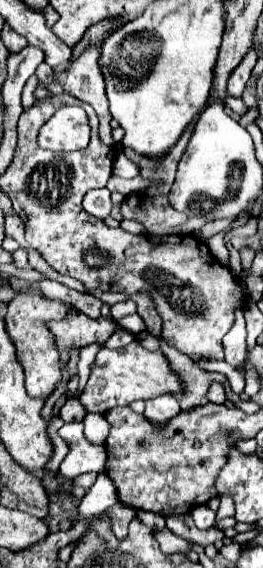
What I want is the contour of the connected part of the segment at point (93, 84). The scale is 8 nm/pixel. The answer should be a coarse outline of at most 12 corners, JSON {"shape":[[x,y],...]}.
{"shape":[[98,47],[70,65],[64,91],[90,103],[100,141],[112,145],[110,111]]}

